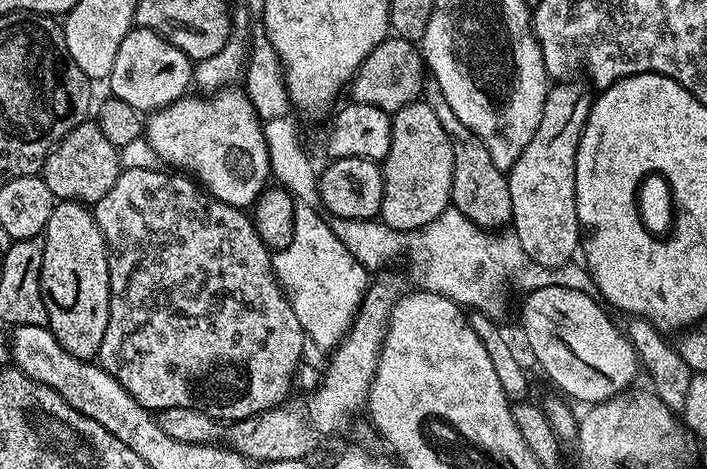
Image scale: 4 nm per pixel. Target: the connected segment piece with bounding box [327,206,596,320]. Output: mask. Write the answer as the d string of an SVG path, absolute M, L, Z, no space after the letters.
M451 206L426 227L412 232L398 232L386 227L383 221L376 218L356 220L330 216L327 221L338 240L364 267L375 270L404 249L418 270L421 282L419 285L425 291L442 294L458 305L482 311L495 320L501 319L500 316L504 312L504 296L510 284L522 290L521 292L544 289L548 285L587 293L596 289L585 265L569 262L561 268L548 268L537 264L526 254L515 231L480 228Z

